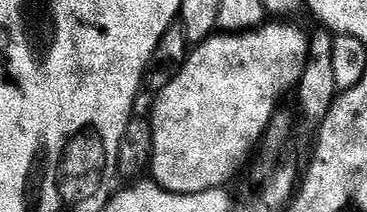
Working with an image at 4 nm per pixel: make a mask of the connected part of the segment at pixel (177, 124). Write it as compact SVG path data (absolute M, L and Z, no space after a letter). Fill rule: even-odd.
M272 20L263 26L259 26L256 30L247 30L245 34L225 34L217 32L204 42L193 45L189 56L184 62L184 66L178 72L178 76L174 76L174 80L170 80L170 84L166 84L166 88L162 88L155 95L156 103L152 106L152 114L150 113L150 121L152 131L154 132L154 152L152 153L152 165L150 167L151 181L155 182L164 190L169 190L175 194L197 194L198 192L206 192L207 190L219 190L227 187L228 181L239 172L244 166L244 161L252 154L252 149L263 139L268 133L268 125L272 123L272 118L278 113L280 101L284 98L284 93L295 91L296 83L300 81L304 65L308 59L308 40L310 34L306 29L295 26L292 20Z

